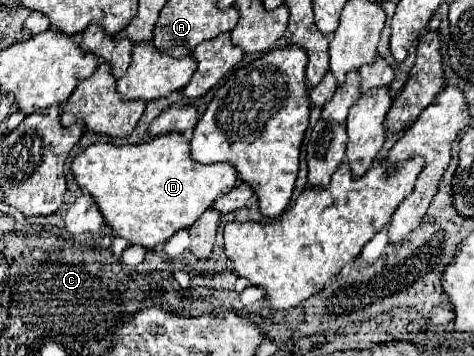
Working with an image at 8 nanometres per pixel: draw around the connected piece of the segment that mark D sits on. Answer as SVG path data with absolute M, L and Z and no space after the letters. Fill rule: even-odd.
M178 132L162 134L152 140L142 140L138 144L110 144L110 142L96 142L84 148L72 162L72 172L76 182L82 190L94 196L106 224L130 244L140 244L144 248L160 248L174 236L178 230L192 226L198 216L212 206L218 196L228 194L236 182L238 174L228 164L198 164L190 156L190 138Z

